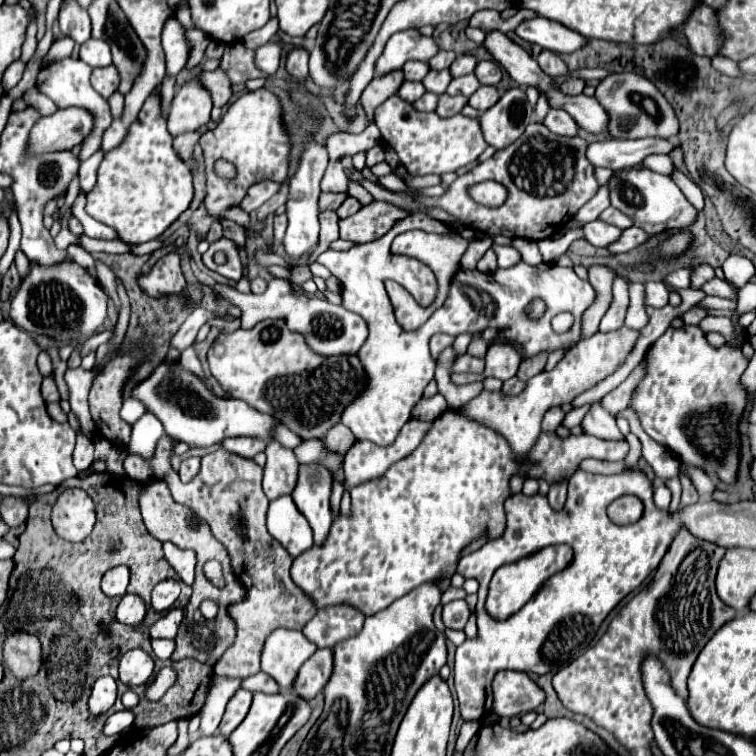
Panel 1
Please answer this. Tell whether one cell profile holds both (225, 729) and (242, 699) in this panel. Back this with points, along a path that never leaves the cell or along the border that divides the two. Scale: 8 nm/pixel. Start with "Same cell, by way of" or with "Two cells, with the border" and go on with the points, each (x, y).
Same cell, by way of (227, 727)

